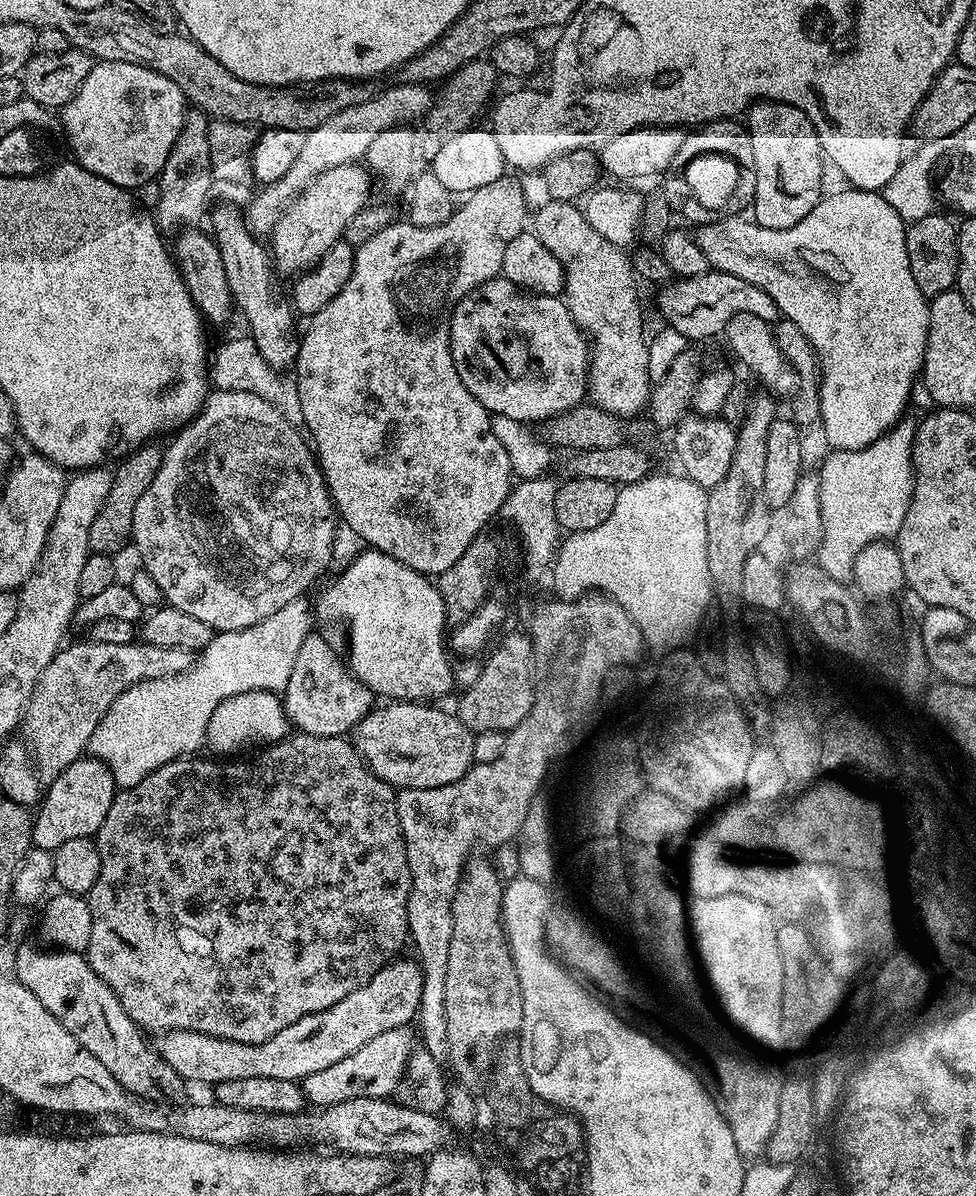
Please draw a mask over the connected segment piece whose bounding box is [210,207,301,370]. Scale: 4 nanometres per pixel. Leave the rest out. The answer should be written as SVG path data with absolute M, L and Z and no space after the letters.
M213 207L210 212L210 220L212 216L210 232L222 254L222 267L226 270L226 286L230 286L235 307L239 315L240 312L244 315L249 328L247 331L257 344L258 353L262 354L262 358L269 366L277 370L291 369L300 352L301 337L298 332L296 336L297 317L293 309L276 297L277 277L274 275L269 249L265 245L263 248L260 245L263 243L253 236L248 228L245 213L241 209L239 212L236 208L215 208Z

